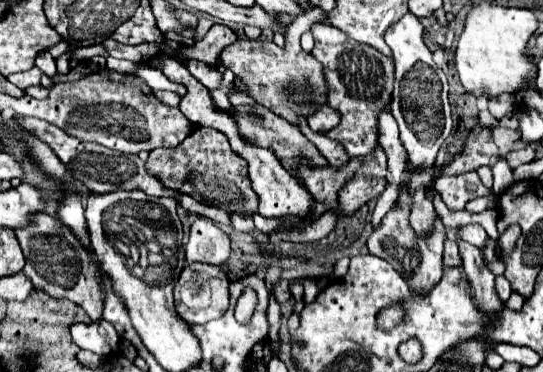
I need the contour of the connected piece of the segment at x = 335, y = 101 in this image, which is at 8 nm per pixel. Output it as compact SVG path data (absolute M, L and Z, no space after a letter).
M313 24L311 32L315 36L315 48L311 54L325 66L329 106L343 114L341 124L327 132L327 136L341 142L349 156L367 156L377 144L377 116L391 102L393 60L371 46L353 42L329 24Z

